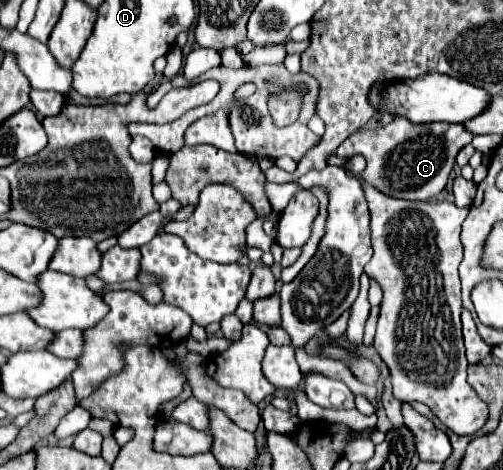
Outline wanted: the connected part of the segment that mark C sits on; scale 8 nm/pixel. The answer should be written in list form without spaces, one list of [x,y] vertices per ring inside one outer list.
[[[393,118],[391,124],[381,126],[377,130],[373,130],[371,134],[353,134],[349,136],[337,150],[339,156],[353,156],[353,154],[363,154],[367,160],[367,168],[365,172],[359,176],[363,178],[369,186],[381,190],[387,196],[393,198],[403,198],[403,200],[429,200],[433,196],[437,196],[451,174],[451,168],[455,164],[455,158],[459,154],[459,150],[463,146],[467,146],[473,140],[475,134],[469,134],[469,130],[465,130],[463,124],[443,124],[443,122],[433,122],[433,124],[413,124],[407,118]]]

